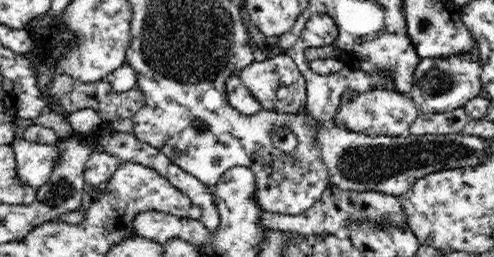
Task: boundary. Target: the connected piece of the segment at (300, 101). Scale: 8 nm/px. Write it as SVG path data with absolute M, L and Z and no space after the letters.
M285 52L263 61L253 61L249 66L243 67L237 75L261 104L261 108L275 113L307 115L306 80L296 62Z

